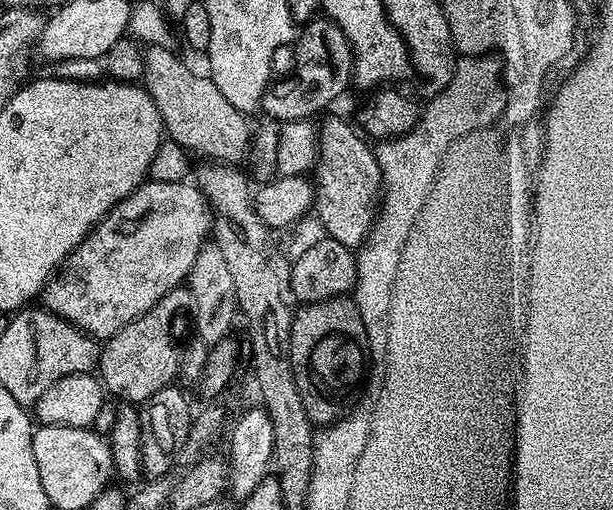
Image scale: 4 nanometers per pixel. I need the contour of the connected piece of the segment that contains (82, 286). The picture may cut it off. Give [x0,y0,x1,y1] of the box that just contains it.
[42,180,213,339]

